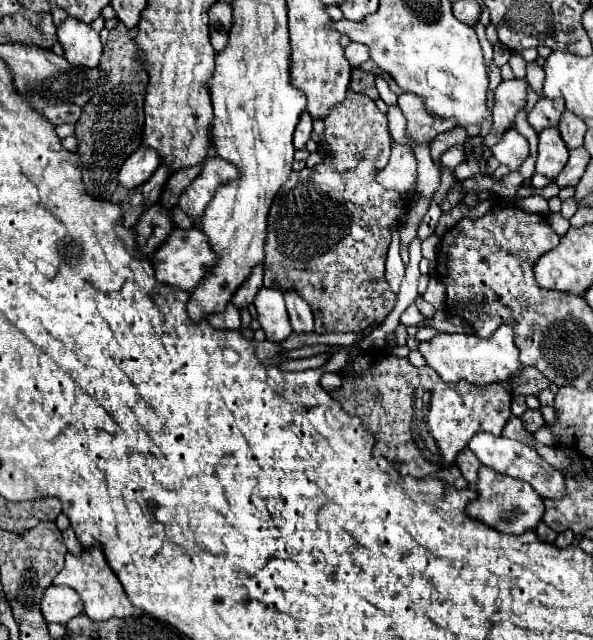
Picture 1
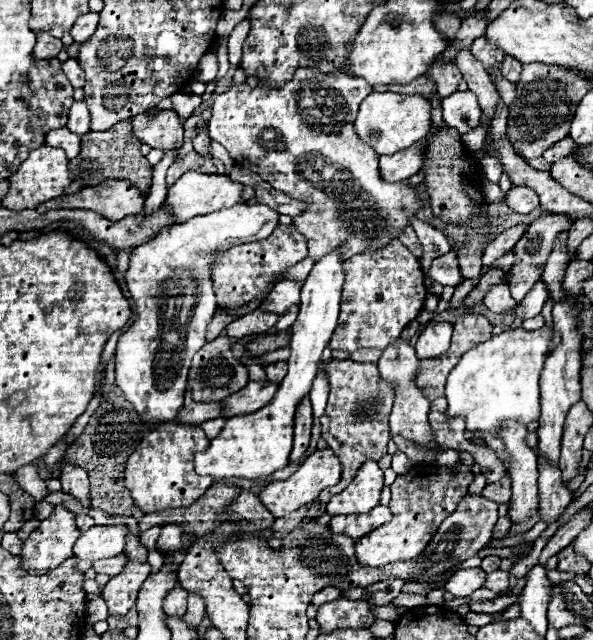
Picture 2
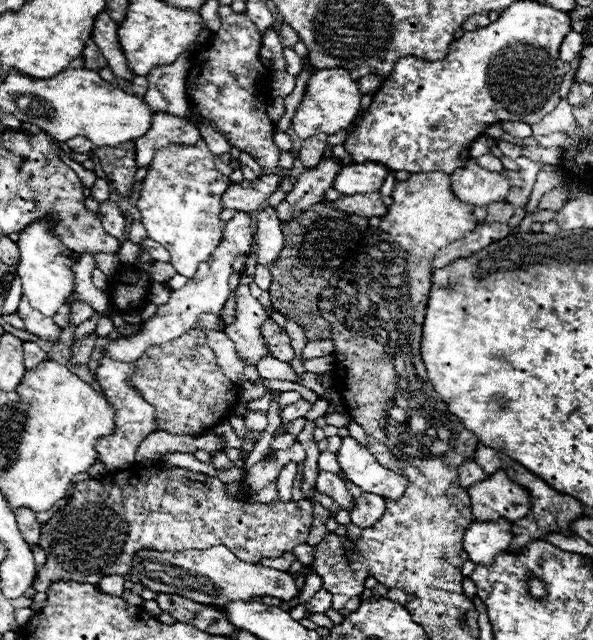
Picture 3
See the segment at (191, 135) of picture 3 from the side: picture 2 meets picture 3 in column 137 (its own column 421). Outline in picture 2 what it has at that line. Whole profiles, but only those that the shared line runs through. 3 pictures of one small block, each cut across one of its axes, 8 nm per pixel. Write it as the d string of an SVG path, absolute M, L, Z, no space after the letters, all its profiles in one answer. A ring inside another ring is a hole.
M422 138L420 142L416 142L414 146L400 150L398 154L390 154L390 156L380 156L378 160L378 168L380 168L380 176L384 182L400 182L406 180L410 176L414 176L424 162L424 150L426 148L426 138Z

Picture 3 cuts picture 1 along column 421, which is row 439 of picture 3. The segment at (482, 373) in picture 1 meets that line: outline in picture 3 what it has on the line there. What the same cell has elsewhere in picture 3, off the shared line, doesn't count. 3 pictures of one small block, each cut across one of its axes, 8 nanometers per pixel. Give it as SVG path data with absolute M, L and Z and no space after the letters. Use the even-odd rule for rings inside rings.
M350 436L342 438L342 446L336 456L346 476L364 492L388 500L400 500L404 496L404 490L408 486L406 478L380 466L368 448L358 446Z

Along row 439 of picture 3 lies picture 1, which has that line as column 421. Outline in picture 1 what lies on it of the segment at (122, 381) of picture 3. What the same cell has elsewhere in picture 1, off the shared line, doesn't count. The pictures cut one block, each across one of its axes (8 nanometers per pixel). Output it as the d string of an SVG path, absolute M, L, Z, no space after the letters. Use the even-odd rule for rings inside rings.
M400 94L398 96L398 106L402 110L402 114L408 120L406 126L406 138L412 144L428 144L430 140L434 140L440 132L446 132L450 128L454 128L452 120L442 120L436 116L430 116L424 110L422 98L416 94Z

